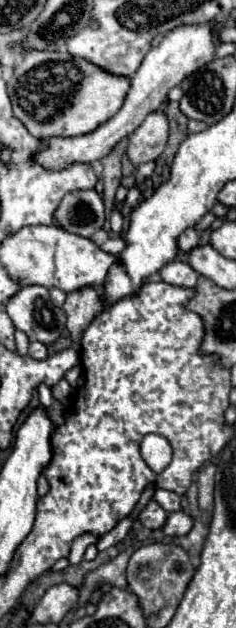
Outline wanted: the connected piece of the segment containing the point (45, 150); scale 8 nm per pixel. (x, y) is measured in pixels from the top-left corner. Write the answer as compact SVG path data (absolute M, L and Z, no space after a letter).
M211 23L183 25L183 27L177 27L177 29L169 31L165 35L165 39L145 55L141 67L131 77L131 87L125 95L125 103L123 103L123 107L119 109L119 113L115 117L101 123L93 133L87 133L87 135L43 139L43 147L35 151L35 163L41 165L43 169L49 169L49 171L61 171L61 169L67 169L73 163L91 165L91 163L103 159L105 155L109 155L115 149L115 145L121 139L129 137L143 123L143 119L149 113L157 111L167 101L167 93L173 87L181 85L185 77L189 77L197 69L211 63L215 59L215 47L217 47L217 41L211 33Z

